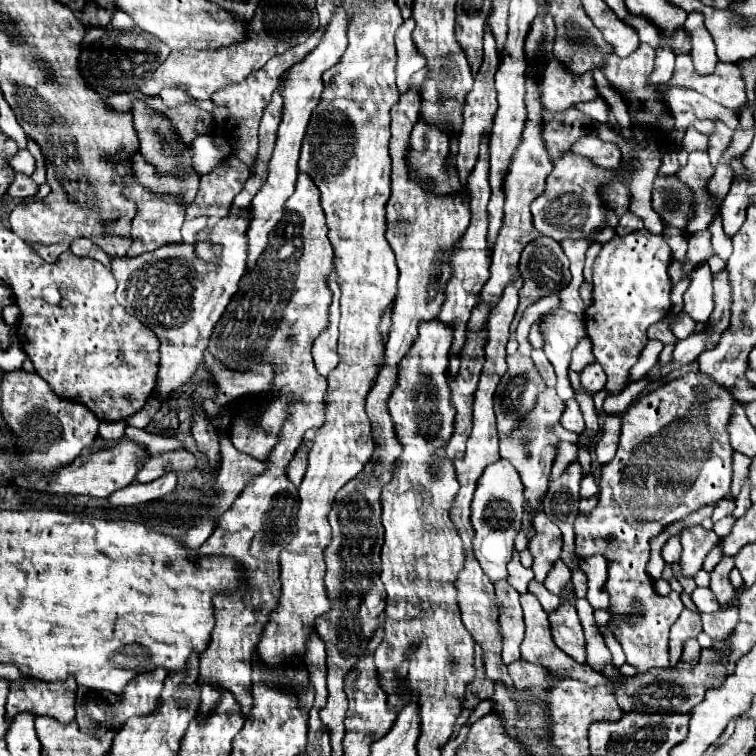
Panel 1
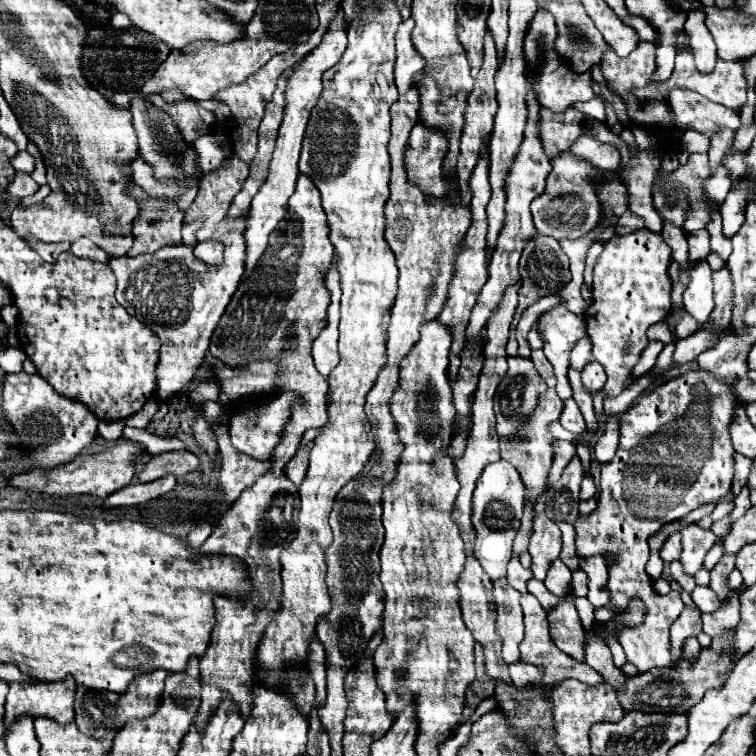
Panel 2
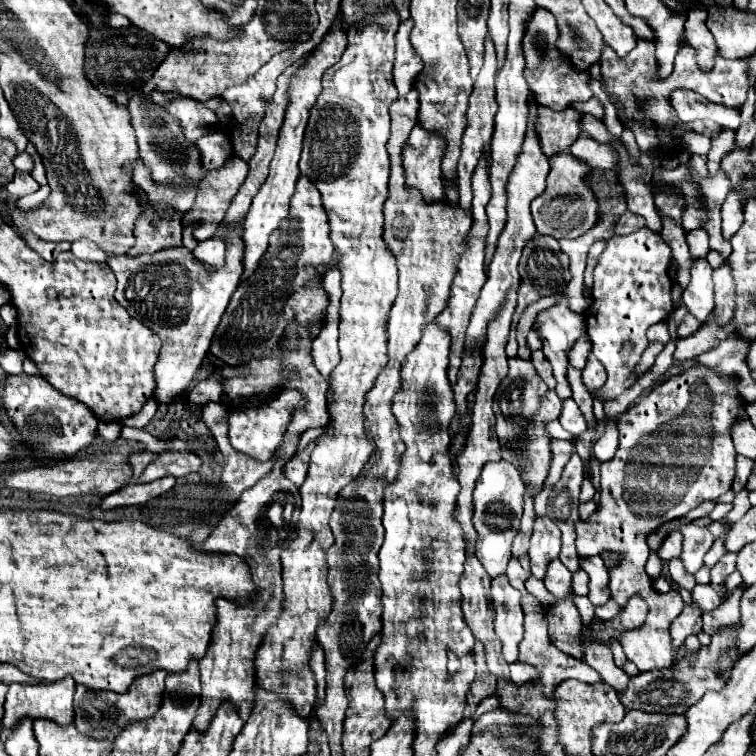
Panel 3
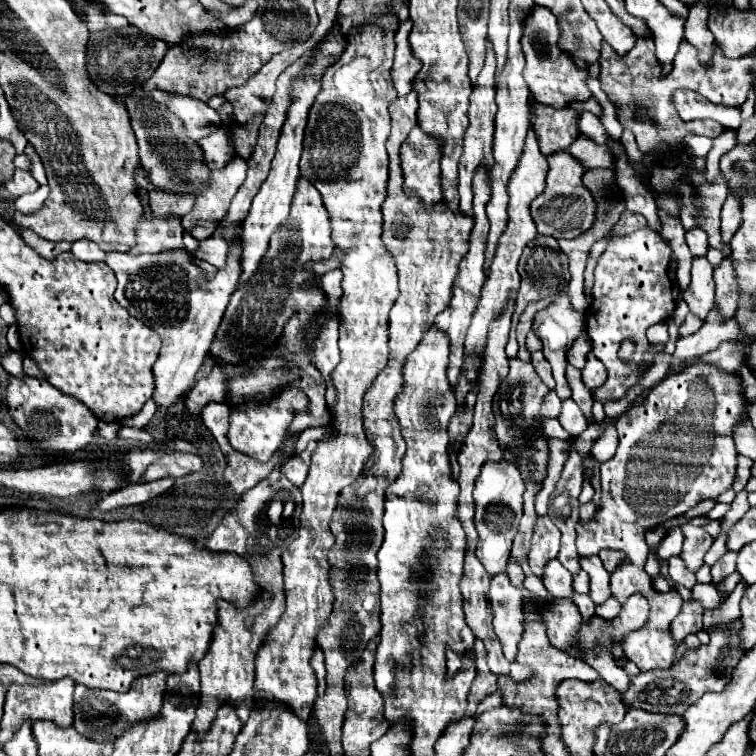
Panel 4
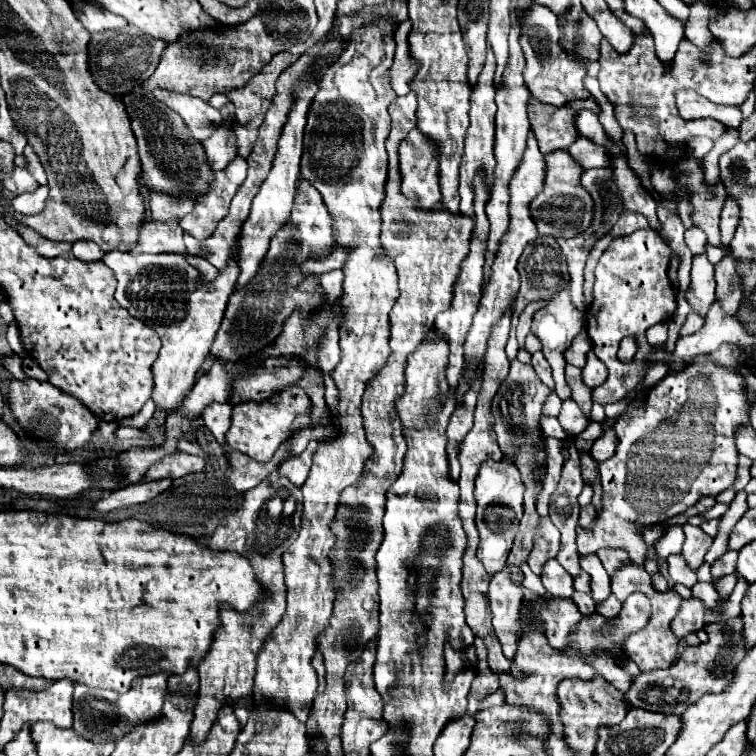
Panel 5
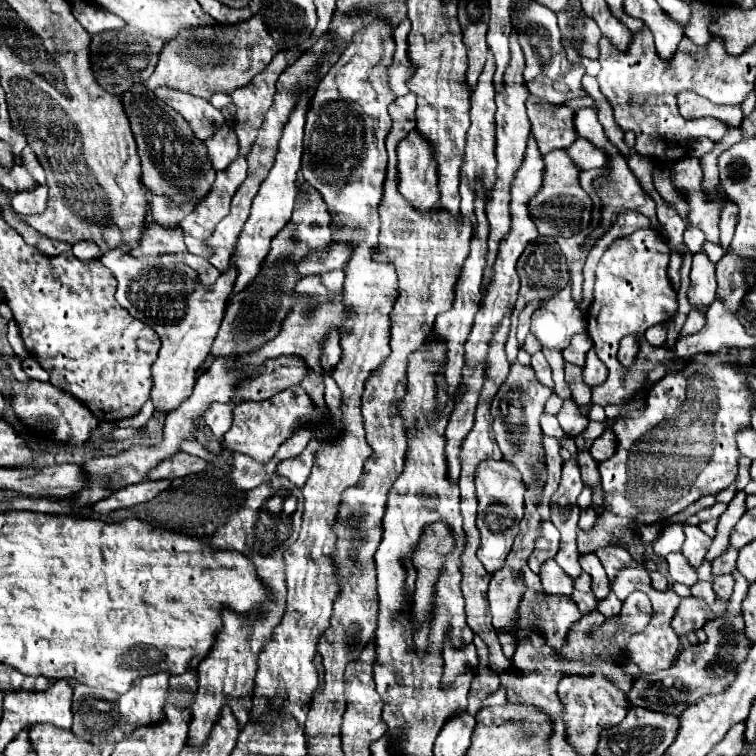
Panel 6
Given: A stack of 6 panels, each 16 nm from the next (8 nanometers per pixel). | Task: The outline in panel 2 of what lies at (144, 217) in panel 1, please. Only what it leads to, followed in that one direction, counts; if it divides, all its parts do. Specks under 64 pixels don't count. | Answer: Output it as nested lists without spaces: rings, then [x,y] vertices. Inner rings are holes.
[[[132,178],[128,180],[126,196],[132,196],[140,208],[132,224],[134,244],[128,250],[128,256],[154,252],[156,248],[168,244],[182,244],[180,228],[184,222],[184,212],[174,202],[150,198],[148,192]]]

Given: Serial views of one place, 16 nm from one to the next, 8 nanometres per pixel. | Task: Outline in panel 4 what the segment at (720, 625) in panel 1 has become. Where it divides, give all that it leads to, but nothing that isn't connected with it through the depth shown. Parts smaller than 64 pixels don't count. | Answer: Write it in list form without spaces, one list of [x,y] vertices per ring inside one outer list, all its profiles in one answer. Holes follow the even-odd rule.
[[[740,582],[738,588],[724,600],[724,604],[720,606],[720,610],[704,614],[704,630],[706,632],[710,632],[718,624],[726,626],[726,624],[732,624],[734,620],[740,618],[740,596],[744,594],[744,588],[746,588],[746,584]]]

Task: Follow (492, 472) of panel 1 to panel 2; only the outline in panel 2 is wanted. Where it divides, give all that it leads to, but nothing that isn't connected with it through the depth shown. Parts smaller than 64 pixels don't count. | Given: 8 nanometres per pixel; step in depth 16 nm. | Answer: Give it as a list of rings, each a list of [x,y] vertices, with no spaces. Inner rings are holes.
[[[506,460],[488,464],[476,484],[472,500],[472,526],[476,530],[474,556],[482,564],[490,580],[506,578],[506,564],[512,558],[512,542],[520,528],[520,518],[524,512],[524,484],[520,474]]]

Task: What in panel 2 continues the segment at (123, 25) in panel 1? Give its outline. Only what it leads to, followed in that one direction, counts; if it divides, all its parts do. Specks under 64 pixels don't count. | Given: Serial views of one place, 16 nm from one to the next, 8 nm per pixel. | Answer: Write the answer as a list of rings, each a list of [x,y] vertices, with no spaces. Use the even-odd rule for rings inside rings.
[[[114,12],[114,14],[112,14],[112,20],[110,20],[110,26],[112,26],[114,30],[132,30],[132,28],[134,28],[134,22],[132,22],[126,14]]]

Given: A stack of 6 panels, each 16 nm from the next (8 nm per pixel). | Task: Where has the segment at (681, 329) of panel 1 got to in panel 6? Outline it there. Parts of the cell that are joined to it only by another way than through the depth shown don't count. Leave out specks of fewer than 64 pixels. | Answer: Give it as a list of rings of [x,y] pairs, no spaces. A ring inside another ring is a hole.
[[[690,312],[688,318],[686,318],[686,322],[684,322],[684,326],[682,326],[682,330],[680,330],[680,334],[682,336],[696,334],[704,326],[704,322],[706,322],[706,318],[700,316],[700,312]]]

